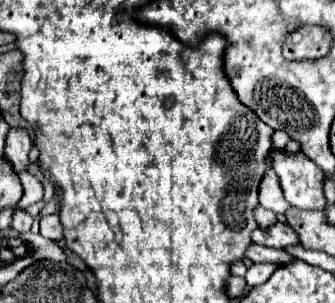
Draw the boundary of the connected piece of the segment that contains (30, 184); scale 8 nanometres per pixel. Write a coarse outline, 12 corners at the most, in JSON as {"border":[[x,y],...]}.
{"border":[[26,170],[22,178],[24,196],[18,208],[26,210],[34,202],[40,202],[44,192],[32,174]]}

